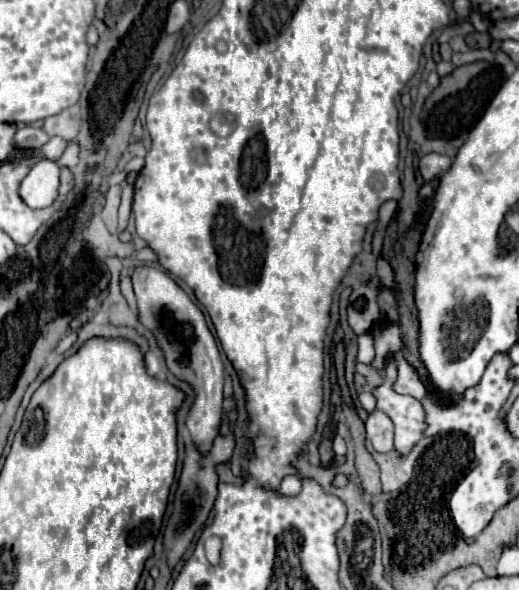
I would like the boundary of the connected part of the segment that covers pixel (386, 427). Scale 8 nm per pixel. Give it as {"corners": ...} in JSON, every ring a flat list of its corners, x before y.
{"corners":[[373,411,369,415,365,421,365,431,377,453,389,453,393,449,393,423,387,415,381,415,381,411]]}

